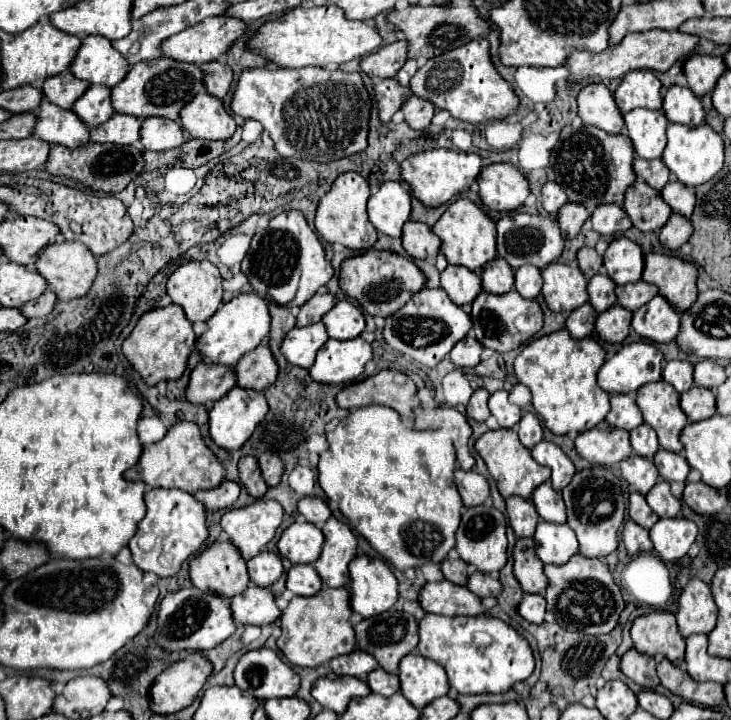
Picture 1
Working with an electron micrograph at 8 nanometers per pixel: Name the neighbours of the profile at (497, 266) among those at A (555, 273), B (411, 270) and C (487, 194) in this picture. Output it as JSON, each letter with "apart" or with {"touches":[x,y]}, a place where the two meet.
{"A":"apart","B":"apart","C":"apart"}

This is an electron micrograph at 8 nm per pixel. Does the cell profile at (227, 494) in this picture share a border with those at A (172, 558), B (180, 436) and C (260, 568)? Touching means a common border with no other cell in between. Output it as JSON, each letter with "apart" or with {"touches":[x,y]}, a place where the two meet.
{"A":{"touches":[201,502]},"B":{"touches":[209,488]},"C":"apart"}

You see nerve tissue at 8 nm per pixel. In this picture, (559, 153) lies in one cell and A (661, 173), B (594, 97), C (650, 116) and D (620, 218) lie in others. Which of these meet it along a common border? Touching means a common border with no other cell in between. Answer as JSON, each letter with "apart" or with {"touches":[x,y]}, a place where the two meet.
{"A":{"touches":[633,169]},"B":{"touches":[600,128]},"C":{"touches":[631,142]},"D":{"touches":[606,203]}}

